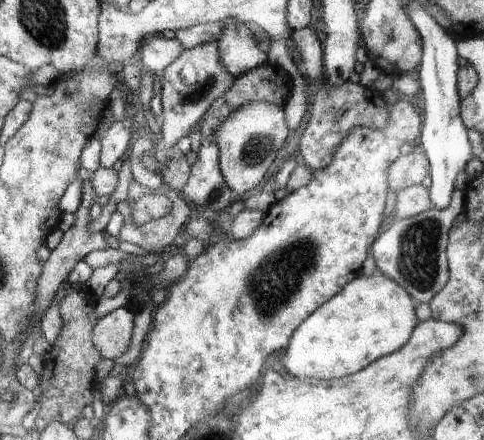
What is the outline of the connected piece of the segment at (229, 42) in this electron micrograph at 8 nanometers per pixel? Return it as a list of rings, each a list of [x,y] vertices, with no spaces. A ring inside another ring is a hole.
[[[229,19],[218,41],[220,64],[237,79],[268,61],[267,54],[255,46],[253,34],[244,22]]]

